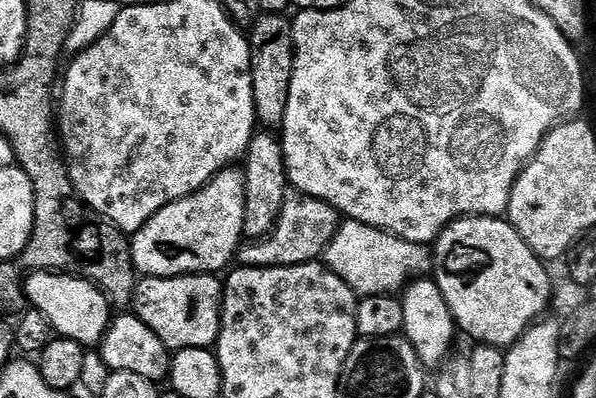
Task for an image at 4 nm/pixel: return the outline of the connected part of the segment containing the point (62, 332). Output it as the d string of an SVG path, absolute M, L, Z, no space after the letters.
M34 271L24 280L23 286L28 306L43 313L60 338L75 341L86 349L96 348L104 339L111 322L111 304L90 279L52 271Z

